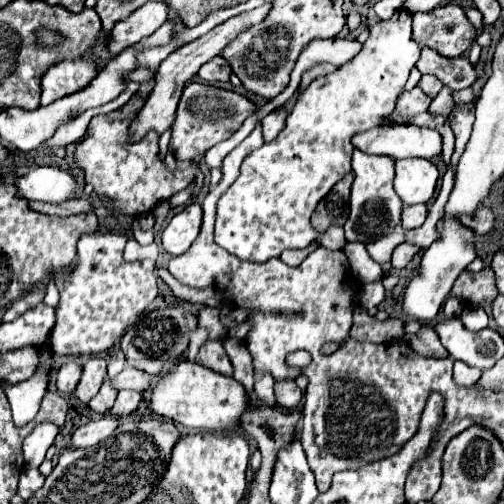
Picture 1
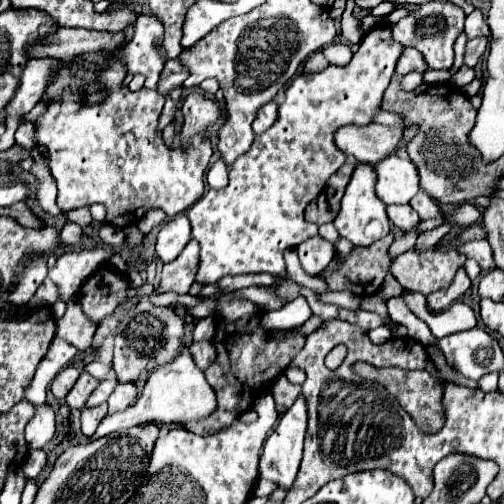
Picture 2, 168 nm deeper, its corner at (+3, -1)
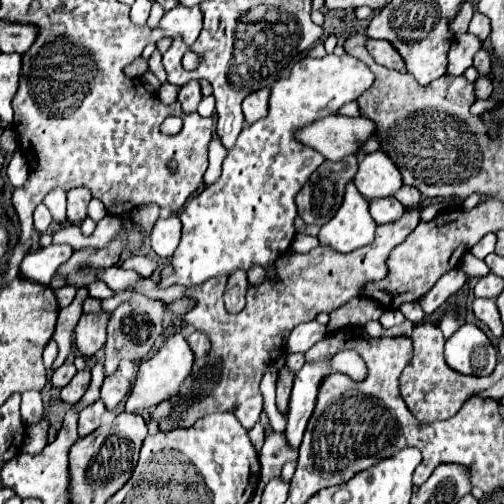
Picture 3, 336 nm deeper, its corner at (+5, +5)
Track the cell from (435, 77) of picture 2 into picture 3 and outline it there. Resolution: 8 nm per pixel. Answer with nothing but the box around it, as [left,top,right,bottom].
[447,38,483,76]

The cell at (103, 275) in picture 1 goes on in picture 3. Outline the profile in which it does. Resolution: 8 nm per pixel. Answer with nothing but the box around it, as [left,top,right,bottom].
[43,190,67,224]

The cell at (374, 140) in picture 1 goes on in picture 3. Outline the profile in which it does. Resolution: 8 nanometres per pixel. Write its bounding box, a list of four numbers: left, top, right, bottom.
[297,116,377,162]

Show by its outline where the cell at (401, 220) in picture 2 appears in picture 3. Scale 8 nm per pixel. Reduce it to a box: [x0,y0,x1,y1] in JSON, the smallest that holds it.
[369,198,405,224]

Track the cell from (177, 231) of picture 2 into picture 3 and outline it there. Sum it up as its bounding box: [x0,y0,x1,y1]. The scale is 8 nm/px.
[151,216,181,258]

